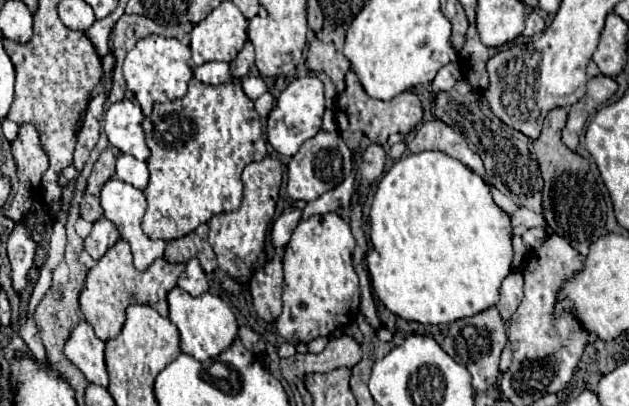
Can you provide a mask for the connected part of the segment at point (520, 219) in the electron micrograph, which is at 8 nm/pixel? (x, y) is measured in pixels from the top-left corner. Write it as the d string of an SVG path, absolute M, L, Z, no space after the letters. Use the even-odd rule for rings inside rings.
M519 207L513 217L511 217L511 225L513 225L513 235L523 235L529 227L545 227L549 231L547 222L541 215L525 209L525 207Z

